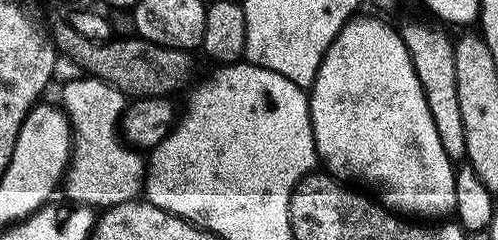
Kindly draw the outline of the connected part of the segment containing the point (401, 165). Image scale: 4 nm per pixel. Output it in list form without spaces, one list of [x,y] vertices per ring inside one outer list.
[[[355,16],[350,19],[348,25],[336,36],[332,48],[324,56],[320,64],[320,72],[316,76],[312,89],[309,91],[310,115],[312,116],[312,128],[316,136],[316,148],[321,165],[335,179],[346,184],[358,184],[363,182],[366,186],[375,186],[382,193],[381,201],[385,203],[391,211],[411,210],[414,214],[419,214],[422,220],[446,220],[454,214],[456,208],[456,166],[451,162],[448,153],[444,152],[444,145],[441,143],[440,135],[436,130],[436,123],[429,111],[428,100],[425,98],[425,88],[420,82],[416,68],[413,66],[413,56],[409,54],[405,46],[405,40],[397,29],[393,30],[386,22],[381,22],[378,18],[362,18]]]

